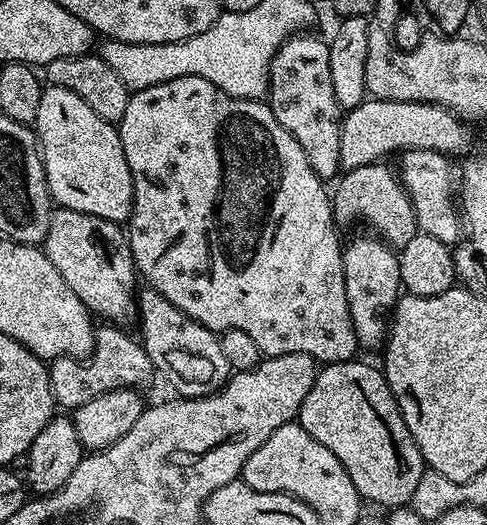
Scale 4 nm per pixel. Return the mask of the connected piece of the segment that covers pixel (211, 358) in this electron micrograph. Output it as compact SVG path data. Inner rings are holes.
M147 287L138 294L138 328L143 328L141 340L143 349L155 364L156 370L172 385L181 397L207 397L215 393L227 382L229 370L225 355L221 352L219 337L212 329L189 319L169 299L165 299L156 289Z

